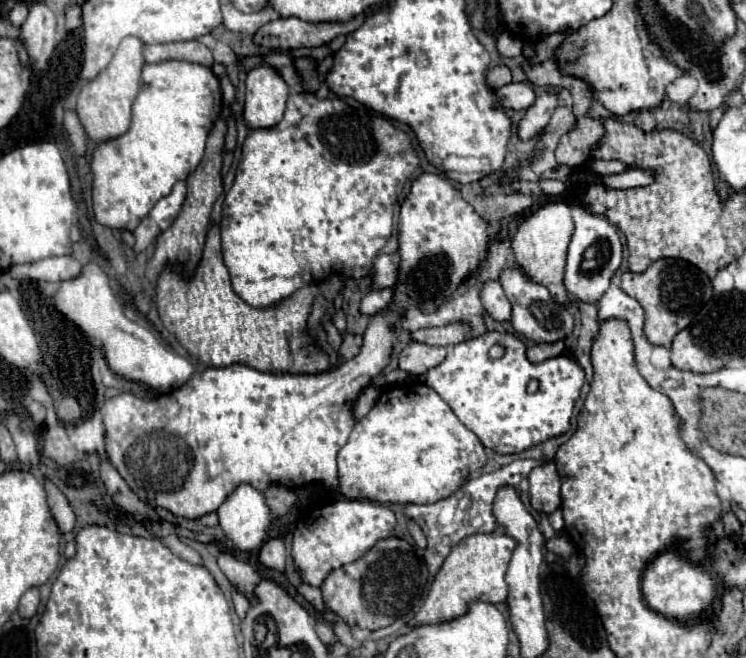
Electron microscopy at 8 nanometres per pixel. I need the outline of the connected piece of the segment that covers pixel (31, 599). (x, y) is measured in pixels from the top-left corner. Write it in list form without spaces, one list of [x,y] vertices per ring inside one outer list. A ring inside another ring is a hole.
[[[31,588],[23,598],[21,598],[21,606],[19,606],[19,614],[23,618],[31,618],[37,612],[39,606],[39,588]]]

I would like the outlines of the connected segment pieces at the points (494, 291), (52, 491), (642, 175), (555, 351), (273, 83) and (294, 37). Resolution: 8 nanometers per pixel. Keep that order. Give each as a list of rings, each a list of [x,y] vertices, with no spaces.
[[[493,280],[485,282],[485,286],[481,290],[481,302],[493,320],[497,320],[497,322],[511,320],[511,304],[499,282],[493,282]]]
[[[45,482],[45,490],[47,490],[47,498],[49,498],[49,506],[53,510],[53,516],[55,516],[57,524],[59,524],[59,530],[61,532],[71,532],[73,524],[75,524],[75,514],[71,510],[67,498],[51,482]]]
[[[629,170],[623,174],[605,175],[605,184],[613,188],[635,188],[635,186],[647,186],[653,182],[653,176],[645,170]]]
[[[559,340],[559,342],[553,344],[533,344],[533,346],[527,348],[527,360],[529,362],[543,362],[547,358],[553,358],[553,356],[563,354],[564,351],[565,343],[563,340]]]
[[[257,66],[245,78],[245,110],[243,120],[249,130],[273,128],[281,122],[289,86],[283,78],[269,70],[269,66]]]
[[[367,14],[355,16],[349,22],[321,22],[309,24],[299,18],[277,18],[267,22],[257,30],[253,42],[265,48],[293,50],[293,48],[313,48],[329,44],[339,34],[349,34],[361,26]]]

